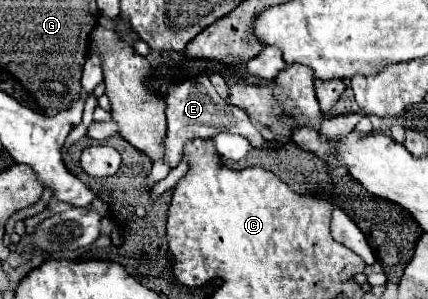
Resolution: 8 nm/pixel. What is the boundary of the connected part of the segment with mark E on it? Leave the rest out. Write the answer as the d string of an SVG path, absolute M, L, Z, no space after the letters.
M201 75L197 79L187 79L181 85L173 85L165 97L167 103L167 135L165 135L165 154L167 158L178 162L167 162L171 169L174 169L183 157L183 147L187 141L191 139L209 139L217 133L239 133L247 139L251 139L251 143L257 149L267 149L267 141L261 137L261 133L253 127L253 123L249 121L247 113L235 105L229 107L229 103L217 95L215 87L211 85L209 77Z

